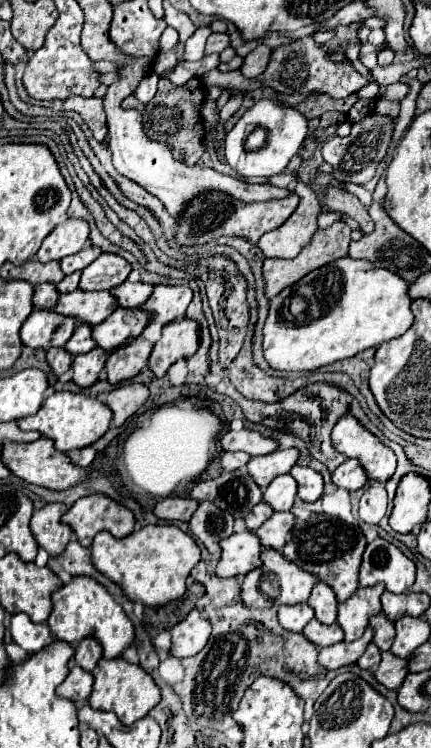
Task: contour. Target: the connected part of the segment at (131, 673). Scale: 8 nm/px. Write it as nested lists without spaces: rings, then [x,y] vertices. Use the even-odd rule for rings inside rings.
[[[102,658],[94,676],[94,692],[90,694],[88,702],[92,708],[112,710],[126,726],[130,726],[132,722],[144,718],[156,706],[156,702],[160,702],[160,688],[138,664],[130,664],[124,658]]]

